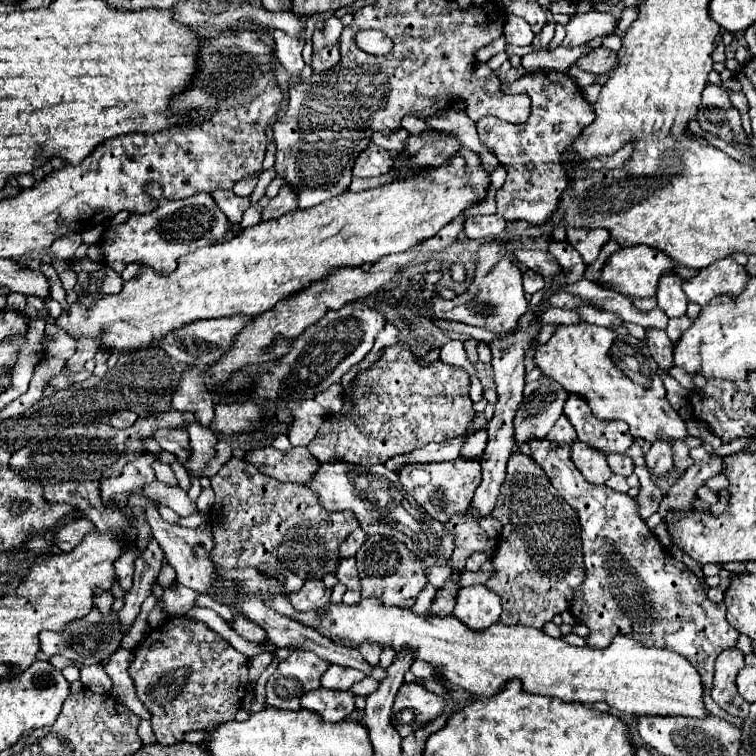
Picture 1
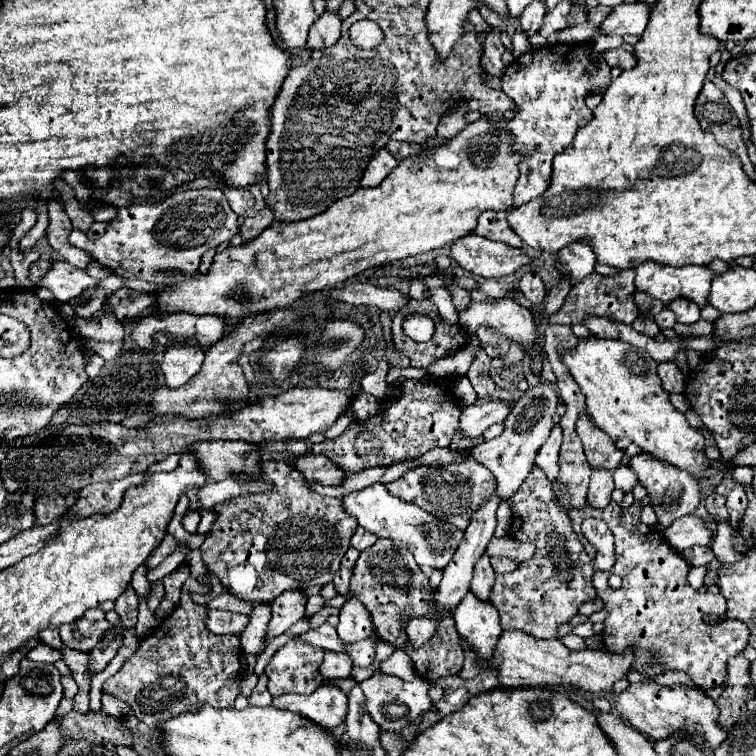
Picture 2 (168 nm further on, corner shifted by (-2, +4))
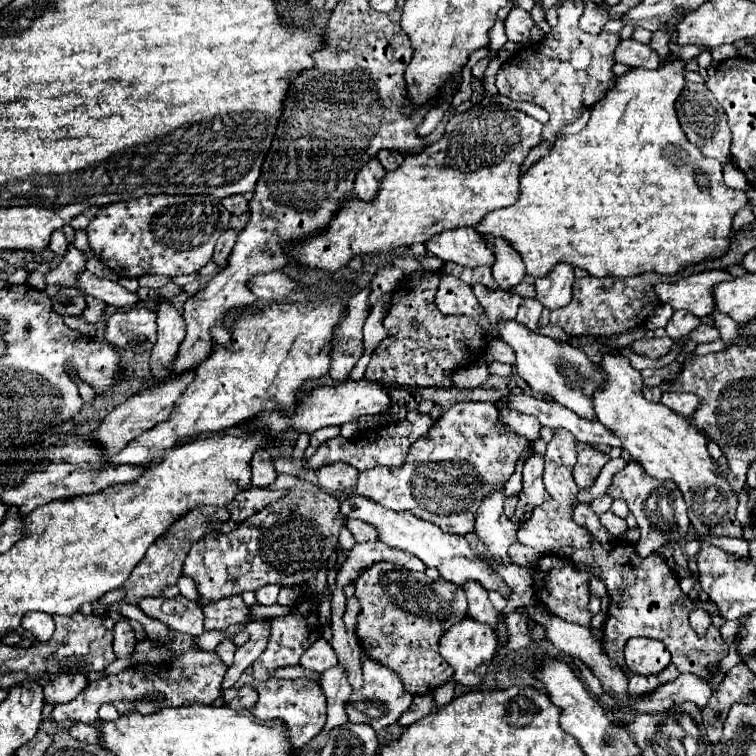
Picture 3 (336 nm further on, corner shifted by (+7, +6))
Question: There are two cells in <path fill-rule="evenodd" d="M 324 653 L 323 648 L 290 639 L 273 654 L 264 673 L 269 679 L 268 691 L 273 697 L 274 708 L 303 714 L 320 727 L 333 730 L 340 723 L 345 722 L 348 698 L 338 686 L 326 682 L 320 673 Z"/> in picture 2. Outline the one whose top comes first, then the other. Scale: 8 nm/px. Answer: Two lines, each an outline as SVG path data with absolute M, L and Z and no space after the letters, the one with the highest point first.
M290 639L287 643L276 651L269 663L264 669L268 676L268 691L272 697L282 696L283 694L312 694L325 684L325 679L320 673L320 664L324 660L325 651L323 648L311 646L311 644L302 643Z
M325 682L312 694L283 694L273 697L272 706L280 710L303 714L320 727L333 730L340 723L345 722L348 698L338 686Z

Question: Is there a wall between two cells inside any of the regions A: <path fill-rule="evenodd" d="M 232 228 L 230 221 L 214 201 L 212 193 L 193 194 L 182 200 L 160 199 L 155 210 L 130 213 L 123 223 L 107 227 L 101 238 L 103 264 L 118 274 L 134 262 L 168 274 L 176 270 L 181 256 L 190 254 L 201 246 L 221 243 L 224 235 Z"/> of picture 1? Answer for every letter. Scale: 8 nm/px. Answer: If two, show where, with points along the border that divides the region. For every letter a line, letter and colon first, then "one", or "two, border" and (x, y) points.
A: one

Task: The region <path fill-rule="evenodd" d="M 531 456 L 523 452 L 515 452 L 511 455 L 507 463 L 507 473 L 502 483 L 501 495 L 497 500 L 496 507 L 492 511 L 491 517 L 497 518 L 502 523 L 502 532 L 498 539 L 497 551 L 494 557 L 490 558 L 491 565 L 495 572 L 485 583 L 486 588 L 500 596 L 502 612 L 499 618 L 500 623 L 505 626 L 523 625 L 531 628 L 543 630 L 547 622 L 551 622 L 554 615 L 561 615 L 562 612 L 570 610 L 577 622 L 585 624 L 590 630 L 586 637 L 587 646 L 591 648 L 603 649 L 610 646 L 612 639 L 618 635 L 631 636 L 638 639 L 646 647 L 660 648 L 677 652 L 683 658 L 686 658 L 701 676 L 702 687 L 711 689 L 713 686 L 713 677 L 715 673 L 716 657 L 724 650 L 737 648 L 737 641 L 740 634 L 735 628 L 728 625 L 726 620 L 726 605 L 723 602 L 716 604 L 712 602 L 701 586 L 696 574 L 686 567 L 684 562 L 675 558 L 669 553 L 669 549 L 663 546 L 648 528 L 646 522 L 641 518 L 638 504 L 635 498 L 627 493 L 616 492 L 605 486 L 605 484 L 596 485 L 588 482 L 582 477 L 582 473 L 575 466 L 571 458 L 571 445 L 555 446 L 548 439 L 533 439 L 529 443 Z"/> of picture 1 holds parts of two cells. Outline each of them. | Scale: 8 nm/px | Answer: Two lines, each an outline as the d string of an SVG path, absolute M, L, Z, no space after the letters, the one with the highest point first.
M533 439L529 443L531 457L534 462L537 462L539 466L544 470L548 481L554 486L555 490L558 490L558 493L562 495L563 500L576 511L576 515L578 515L578 521L580 522L581 529L581 547L583 551L583 560L586 568L586 575L584 577L584 582L582 585L575 589L574 597L571 599L571 603L569 606L570 612L576 617L577 622L581 622L585 624L590 630L589 636L586 637L587 646L591 646L591 648L603 649L610 646L612 643L612 639L618 635L623 636L631 636L633 638L638 639L646 647L660 648L665 650L671 650L671 652L677 652L683 658L686 658L696 671L701 676L702 687L704 689L711 689L713 686L713 677L715 673L715 661L716 657L722 653L724 650L737 648L737 641L740 634L735 628L728 625L728 621L726 620L726 605L723 602L716 604L716 602L712 602L708 596L706 596L706 592L701 586L701 582L699 578L696 577L696 574L689 570L686 567L684 562L675 558L672 554L669 553L669 549L663 546L654 535L653 531L648 528L646 522L641 518L638 504L635 498L630 497L627 493L616 492L616 490L612 490L605 486L605 484L596 485L588 482L586 478L582 477L582 473L578 470L577 466L575 466L574 461L571 458L571 445L560 445L559 447L555 446L553 442L550 442L548 439Z
M515 452L507 463L501 495L491 517L502 523L497 551L490 558L495 572L486 588L500 596L500 623L543 630L554 615L569 610L575 589L586 575L581 547L581 529L576 511L548 481L544 470L530 455Z

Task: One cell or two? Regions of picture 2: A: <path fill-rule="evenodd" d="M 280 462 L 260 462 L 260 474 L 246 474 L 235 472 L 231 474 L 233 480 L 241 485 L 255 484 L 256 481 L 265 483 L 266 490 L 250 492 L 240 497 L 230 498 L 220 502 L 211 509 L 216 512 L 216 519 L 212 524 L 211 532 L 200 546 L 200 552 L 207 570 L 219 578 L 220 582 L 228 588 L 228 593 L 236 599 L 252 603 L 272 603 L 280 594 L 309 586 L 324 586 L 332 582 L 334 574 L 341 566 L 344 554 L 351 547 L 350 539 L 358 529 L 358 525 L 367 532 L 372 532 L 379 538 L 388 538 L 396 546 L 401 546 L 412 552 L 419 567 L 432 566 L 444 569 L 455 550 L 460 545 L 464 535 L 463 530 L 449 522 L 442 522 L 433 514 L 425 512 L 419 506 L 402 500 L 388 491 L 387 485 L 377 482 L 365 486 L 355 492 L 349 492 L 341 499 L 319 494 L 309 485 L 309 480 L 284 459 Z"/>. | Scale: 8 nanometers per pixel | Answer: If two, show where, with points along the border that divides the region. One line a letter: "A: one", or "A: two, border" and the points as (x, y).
A: two, border (341, 498), (343, 508), (355, 519), (357, 525)

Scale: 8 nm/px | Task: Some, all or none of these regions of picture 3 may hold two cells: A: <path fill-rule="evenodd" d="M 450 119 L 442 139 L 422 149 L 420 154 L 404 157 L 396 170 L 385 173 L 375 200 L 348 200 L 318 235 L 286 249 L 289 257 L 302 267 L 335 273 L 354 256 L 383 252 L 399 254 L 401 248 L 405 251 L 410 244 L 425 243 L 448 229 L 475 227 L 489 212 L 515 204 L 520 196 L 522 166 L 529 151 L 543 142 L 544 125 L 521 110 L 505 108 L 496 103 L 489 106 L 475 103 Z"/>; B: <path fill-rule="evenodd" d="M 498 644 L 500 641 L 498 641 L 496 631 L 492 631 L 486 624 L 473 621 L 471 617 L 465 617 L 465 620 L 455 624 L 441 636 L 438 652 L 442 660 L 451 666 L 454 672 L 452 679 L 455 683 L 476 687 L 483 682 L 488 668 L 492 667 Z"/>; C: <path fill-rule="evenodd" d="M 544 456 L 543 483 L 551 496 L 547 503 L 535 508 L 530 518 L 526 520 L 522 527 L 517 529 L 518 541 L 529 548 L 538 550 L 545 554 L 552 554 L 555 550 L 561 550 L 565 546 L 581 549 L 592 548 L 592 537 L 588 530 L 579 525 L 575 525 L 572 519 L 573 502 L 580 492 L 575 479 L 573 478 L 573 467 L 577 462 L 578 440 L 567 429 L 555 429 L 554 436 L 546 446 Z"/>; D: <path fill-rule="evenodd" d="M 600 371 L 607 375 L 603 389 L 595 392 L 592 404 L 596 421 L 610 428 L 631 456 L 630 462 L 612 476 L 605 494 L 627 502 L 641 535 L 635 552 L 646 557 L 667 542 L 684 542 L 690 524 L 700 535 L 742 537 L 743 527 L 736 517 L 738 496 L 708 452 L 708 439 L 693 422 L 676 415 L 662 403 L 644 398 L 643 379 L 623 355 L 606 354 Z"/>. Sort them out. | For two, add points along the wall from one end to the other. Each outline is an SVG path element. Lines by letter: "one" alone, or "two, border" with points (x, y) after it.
A: one
B: one
C: one
D: two, border (631, 460), (653, 477), (670, 480), (675, 485), (685, 502), (691, 523)

